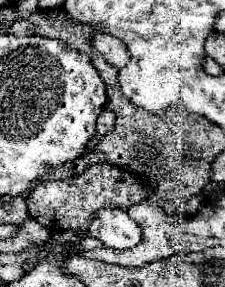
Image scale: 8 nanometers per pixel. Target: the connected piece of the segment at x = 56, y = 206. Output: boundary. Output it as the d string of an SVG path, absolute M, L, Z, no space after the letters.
M104 163L88 167L82 175L70 177L64 181L48 181L36 185L30 195L26 197L30 217L36 219L40 225L48 227L48 231L64 231L74 229L76 233L84 235L88 225L92 223L94 215L100 209L124 209L128 211L130 205L140 203L146 199L148 191L144 183L136 183L136 177L130 177L128 171L120 171L118 167L108 167Z

